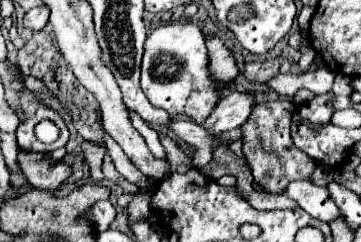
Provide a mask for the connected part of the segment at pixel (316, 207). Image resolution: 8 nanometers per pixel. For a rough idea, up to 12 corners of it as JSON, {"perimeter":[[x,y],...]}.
{"perimeter":[[307,180],[287,186],[309,216],[331,222],[341,216],[327,186]]}

